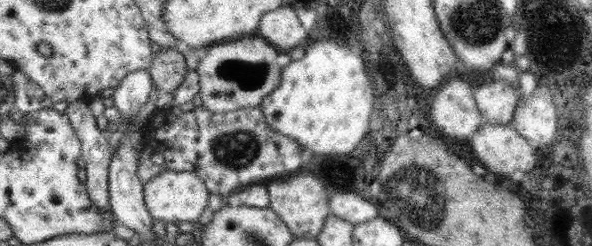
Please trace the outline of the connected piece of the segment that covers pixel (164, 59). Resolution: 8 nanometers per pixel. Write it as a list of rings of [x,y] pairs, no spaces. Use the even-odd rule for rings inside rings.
[[[177,48],[160,49],[148,70],[157,89],[171,93],[182,85],[189,72],[186,57]]]

